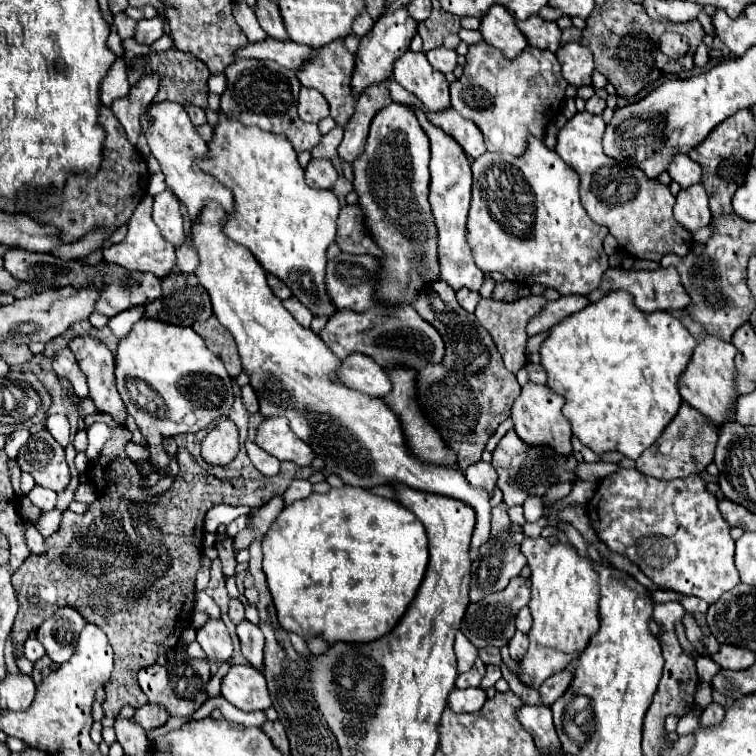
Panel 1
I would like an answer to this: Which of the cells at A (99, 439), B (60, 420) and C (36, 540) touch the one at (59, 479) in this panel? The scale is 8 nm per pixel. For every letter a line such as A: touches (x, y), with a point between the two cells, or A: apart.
A: apart
B: touches (54, 439)
C: apart

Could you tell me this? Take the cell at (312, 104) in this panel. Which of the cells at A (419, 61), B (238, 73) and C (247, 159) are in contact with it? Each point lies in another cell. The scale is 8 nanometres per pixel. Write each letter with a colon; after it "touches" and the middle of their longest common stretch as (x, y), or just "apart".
A: apart
B: touches (298, 113)
C: apart

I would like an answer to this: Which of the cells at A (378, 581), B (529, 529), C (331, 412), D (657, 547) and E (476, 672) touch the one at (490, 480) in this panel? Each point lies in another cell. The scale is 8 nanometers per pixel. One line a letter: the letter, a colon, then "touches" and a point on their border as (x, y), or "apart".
A: apart
B: apart
C: touches (475, 486)
D: apart
E: apart

